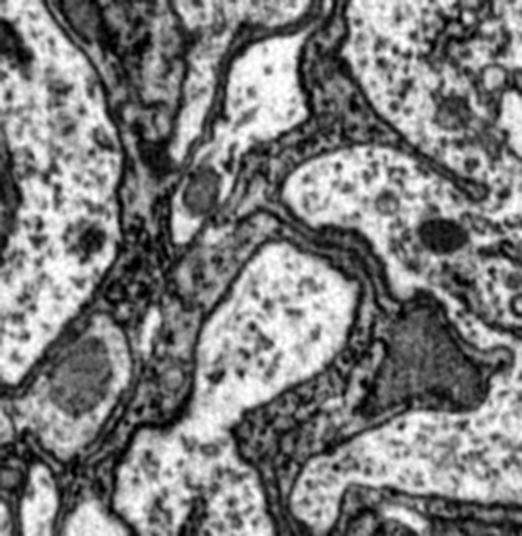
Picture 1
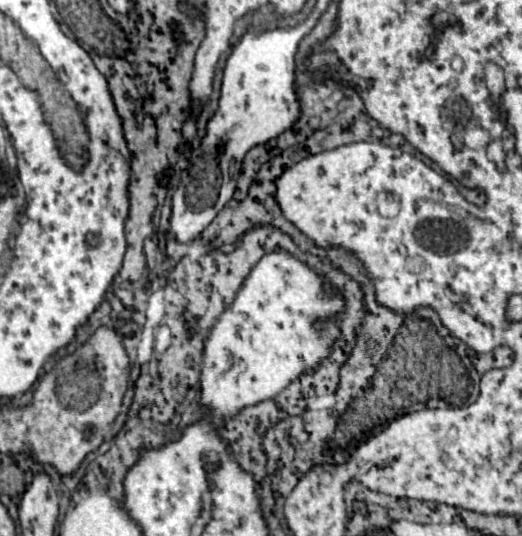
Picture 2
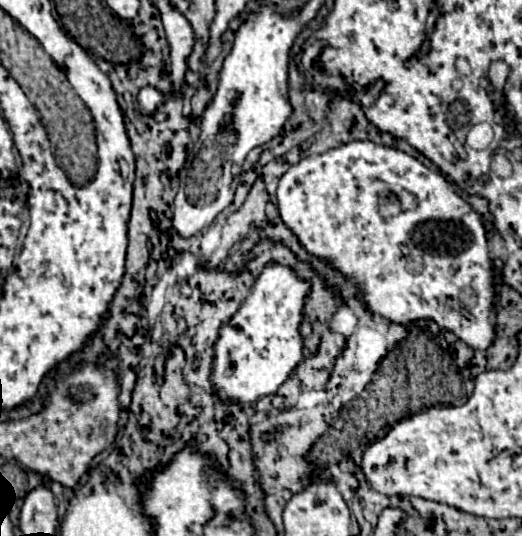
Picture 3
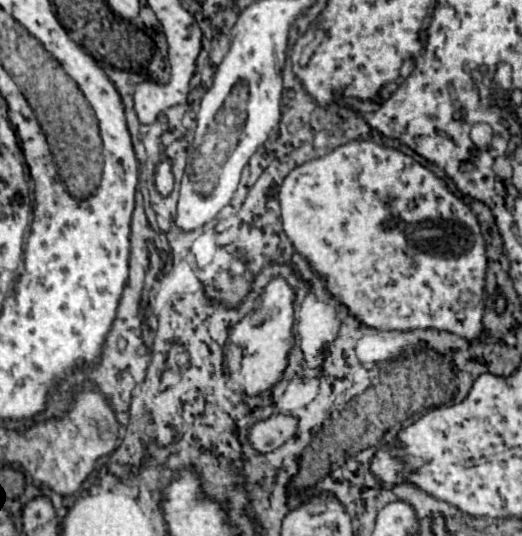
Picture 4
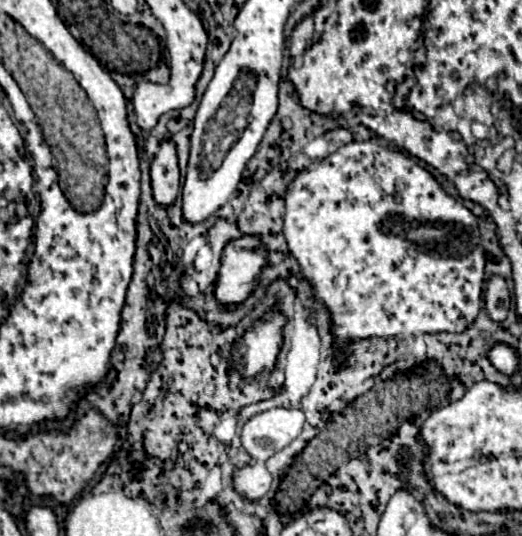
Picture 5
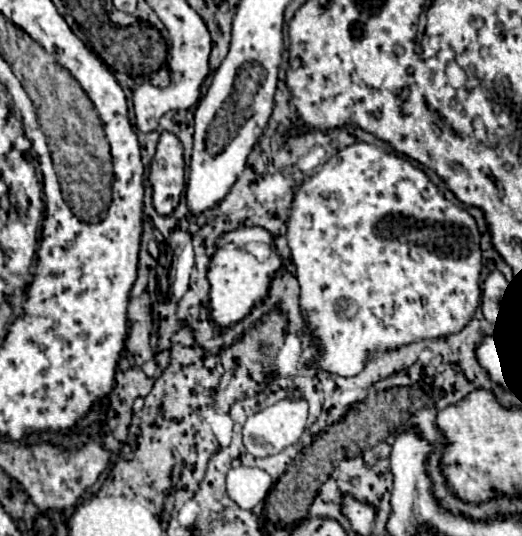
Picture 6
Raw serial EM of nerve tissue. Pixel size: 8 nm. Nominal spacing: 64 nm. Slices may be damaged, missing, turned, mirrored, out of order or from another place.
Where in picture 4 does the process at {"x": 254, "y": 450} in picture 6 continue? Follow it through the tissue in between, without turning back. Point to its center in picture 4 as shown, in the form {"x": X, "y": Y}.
{"x": 267, "y": 436}

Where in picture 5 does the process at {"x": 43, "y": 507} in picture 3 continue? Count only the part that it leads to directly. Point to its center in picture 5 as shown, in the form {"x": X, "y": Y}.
{"x": 43, "y": 526}

